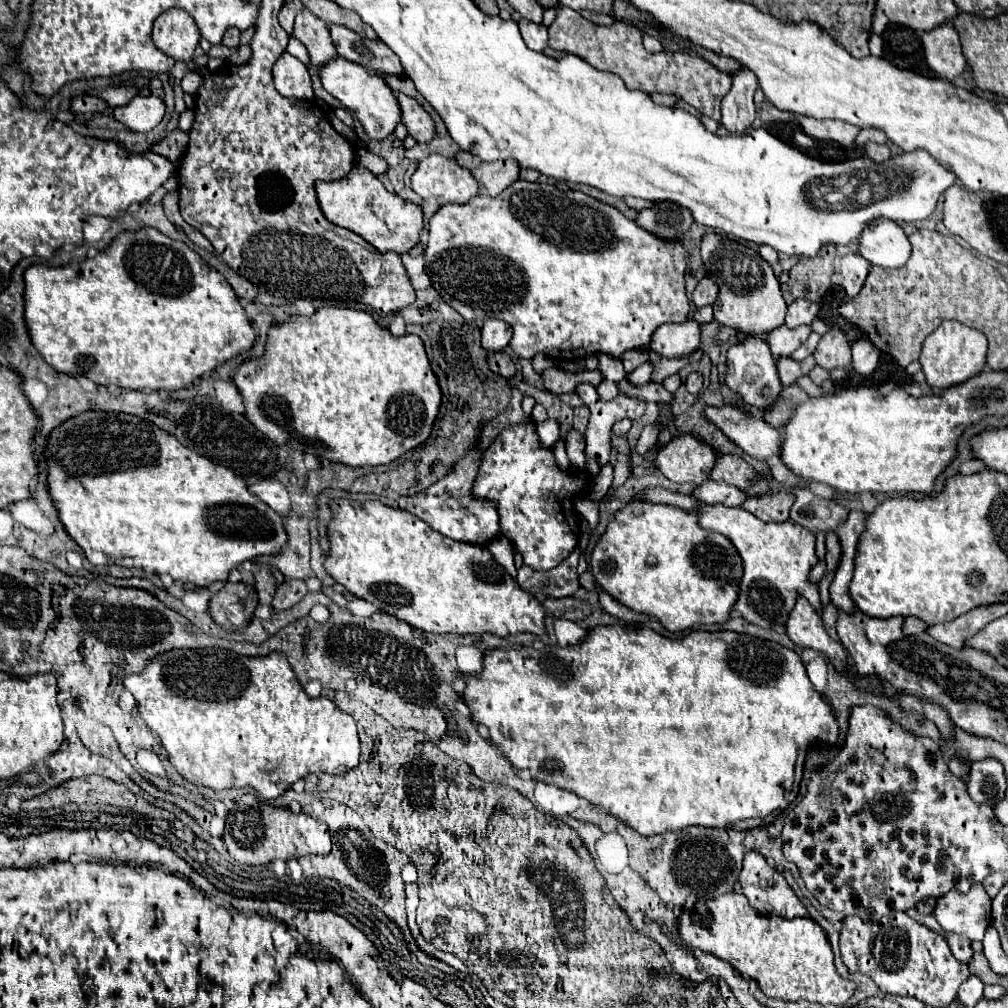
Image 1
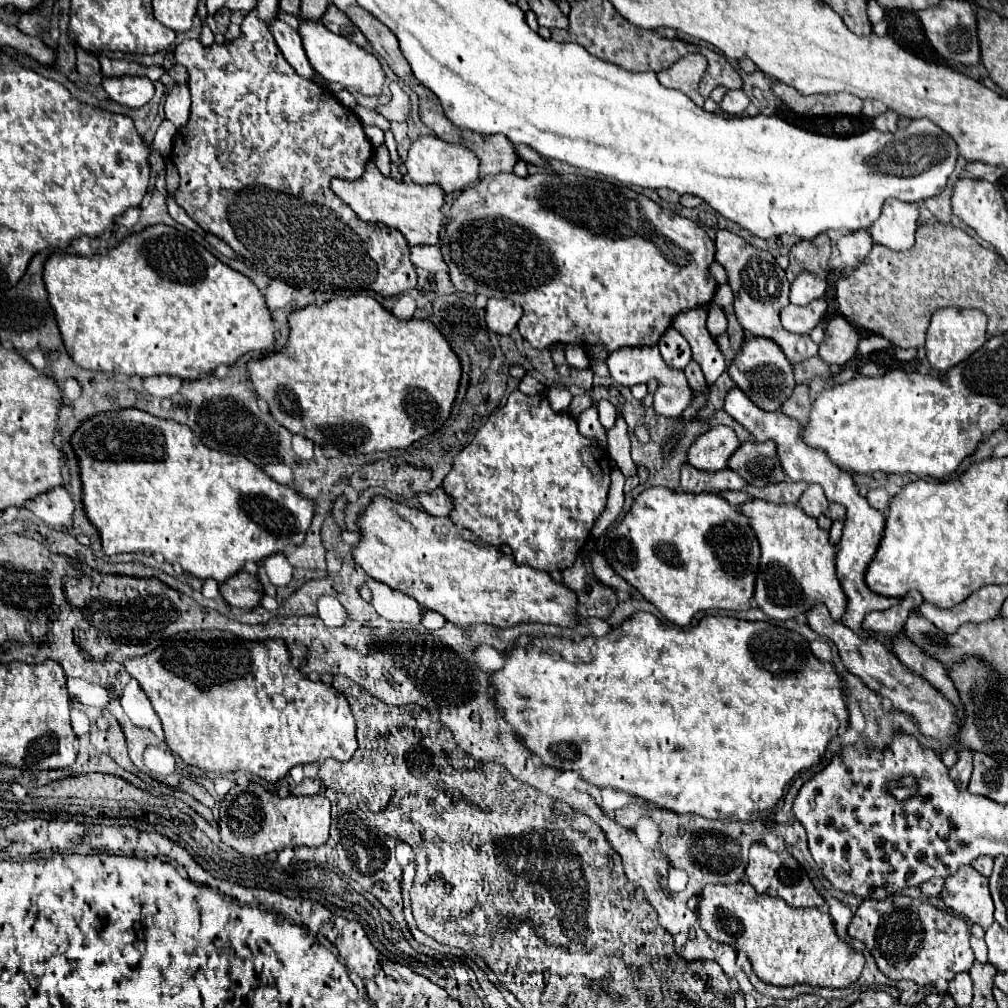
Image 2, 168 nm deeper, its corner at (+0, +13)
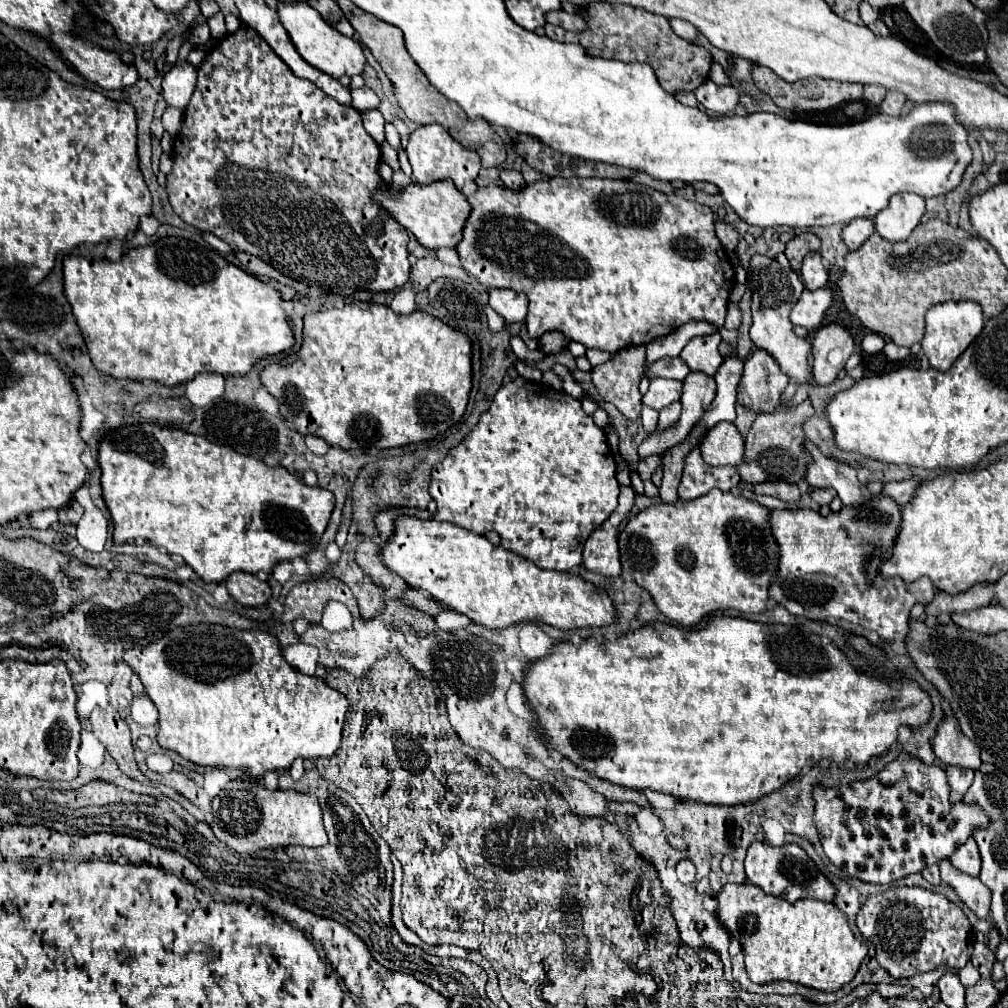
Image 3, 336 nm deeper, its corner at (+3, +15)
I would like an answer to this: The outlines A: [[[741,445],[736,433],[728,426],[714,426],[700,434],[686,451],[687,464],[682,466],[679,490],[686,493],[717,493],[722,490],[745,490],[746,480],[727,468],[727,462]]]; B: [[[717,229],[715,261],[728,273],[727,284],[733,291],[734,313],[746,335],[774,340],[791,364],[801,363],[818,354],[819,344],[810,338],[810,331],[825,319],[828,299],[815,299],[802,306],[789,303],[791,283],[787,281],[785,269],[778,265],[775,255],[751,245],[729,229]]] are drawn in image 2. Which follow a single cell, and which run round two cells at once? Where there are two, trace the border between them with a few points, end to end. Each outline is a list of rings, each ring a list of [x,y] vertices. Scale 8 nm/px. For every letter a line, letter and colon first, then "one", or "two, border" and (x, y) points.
A: two, border (687, 464), (711, 471), (726, 468)
B: two, border (789, 304), (779, 312), (780, 323), (790, 332), (809, 334)

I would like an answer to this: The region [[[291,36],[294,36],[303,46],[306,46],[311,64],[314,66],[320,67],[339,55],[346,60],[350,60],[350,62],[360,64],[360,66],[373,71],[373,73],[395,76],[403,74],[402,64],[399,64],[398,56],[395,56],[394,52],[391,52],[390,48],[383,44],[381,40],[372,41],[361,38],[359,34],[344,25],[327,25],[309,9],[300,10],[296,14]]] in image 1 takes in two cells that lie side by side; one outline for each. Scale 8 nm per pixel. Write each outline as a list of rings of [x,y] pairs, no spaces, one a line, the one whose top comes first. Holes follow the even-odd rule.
[[[309,9],[300,10],[296,14],[291,36],[306,46],[311,64],[314,66],[320,67],[337,56],[329,25]]]
[[[340,24],[329,25],[329,32],[336,53],[342,58],[356,62],[373,73],[395,76],[403,74],[398,56],[395,56],[381,40],[361,38],[352,29]]]

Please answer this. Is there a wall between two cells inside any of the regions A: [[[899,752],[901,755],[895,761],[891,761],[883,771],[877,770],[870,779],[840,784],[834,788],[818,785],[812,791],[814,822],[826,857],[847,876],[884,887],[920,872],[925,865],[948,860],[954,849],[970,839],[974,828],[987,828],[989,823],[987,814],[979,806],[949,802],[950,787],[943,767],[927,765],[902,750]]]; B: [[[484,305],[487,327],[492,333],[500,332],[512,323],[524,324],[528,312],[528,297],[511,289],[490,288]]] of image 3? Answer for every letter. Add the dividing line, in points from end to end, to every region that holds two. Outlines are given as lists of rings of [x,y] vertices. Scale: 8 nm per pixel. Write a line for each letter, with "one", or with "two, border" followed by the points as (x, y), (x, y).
A: one
B: two, border (486, 303), (497, 313), (506, 324)

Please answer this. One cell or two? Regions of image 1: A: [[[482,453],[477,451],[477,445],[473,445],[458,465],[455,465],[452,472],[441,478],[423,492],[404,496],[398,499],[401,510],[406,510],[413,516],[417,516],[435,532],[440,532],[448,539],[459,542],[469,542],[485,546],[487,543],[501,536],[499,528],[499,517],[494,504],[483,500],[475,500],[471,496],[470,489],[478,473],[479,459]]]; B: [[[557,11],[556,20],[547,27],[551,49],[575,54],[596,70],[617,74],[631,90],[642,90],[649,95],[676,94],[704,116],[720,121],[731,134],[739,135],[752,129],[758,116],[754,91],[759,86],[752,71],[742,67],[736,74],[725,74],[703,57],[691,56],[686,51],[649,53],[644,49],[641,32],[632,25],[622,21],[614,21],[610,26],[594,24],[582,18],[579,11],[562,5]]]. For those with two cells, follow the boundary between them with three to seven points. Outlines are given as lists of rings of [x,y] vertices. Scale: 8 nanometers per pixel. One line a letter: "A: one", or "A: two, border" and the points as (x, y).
A: one
B: two, border (733, 75), (732, 85), (721, 99), (720, 120)

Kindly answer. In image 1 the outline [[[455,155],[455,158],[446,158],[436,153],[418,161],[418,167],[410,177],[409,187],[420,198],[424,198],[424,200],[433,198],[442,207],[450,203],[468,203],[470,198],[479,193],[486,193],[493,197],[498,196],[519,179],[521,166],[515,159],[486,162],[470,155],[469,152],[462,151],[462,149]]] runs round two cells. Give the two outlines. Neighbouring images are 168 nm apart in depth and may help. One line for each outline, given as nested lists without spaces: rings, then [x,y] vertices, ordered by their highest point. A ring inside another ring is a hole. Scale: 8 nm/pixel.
[[[459,150],[455,154],[458,165],[468,168],[479,184],[479,193],[486,193],[489,196],[498,196],[508,186],[511,186],[519,179],[521,166],[512,158],[486,162],[470,155],[469,152]]]
[[[430,154],[417,162],[409,187],[420,198],[433,198],[440,207],[450,203],[465,204],[479,194],[479,184],[470,170],[458,165],[455,158]]]

